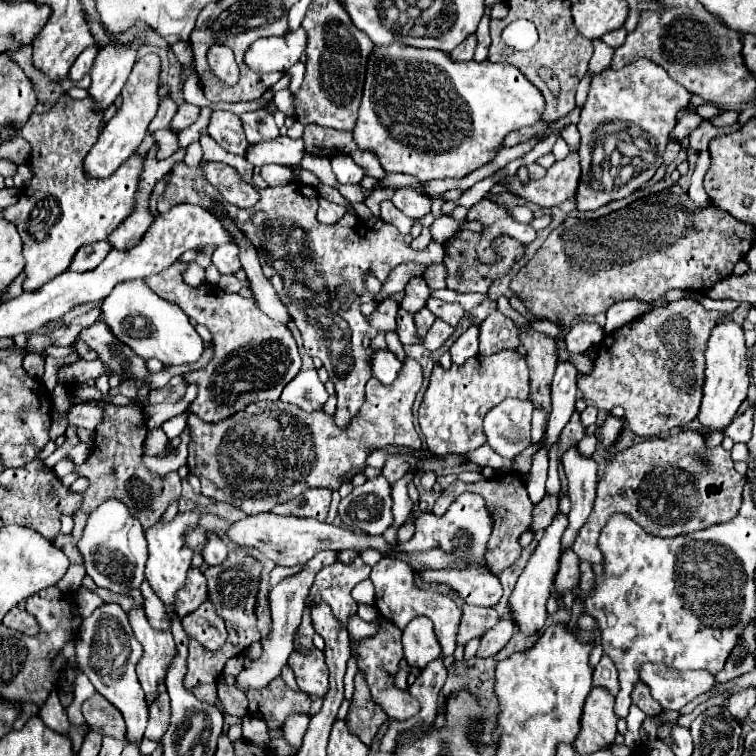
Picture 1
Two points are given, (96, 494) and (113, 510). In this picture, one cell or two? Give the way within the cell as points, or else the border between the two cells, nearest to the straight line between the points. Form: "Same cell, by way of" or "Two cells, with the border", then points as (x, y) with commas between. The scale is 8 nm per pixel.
Two cells, with the border (82, 535), (90, 514), (98, 506), (106, 502), (106, 500), (111, 499), (123, 502), (129, 508), (130, 514), (137, 518), (145, 527)

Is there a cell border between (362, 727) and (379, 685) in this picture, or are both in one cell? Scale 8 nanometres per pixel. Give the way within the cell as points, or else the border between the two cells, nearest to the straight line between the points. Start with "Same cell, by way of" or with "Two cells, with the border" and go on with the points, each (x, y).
Two cells, with the border (358, 673), (363, 673), (370, 691), (370, 698), (374, 701), (374, 704), (382, 707), (382, 710), (388, 715), (388, 719)

